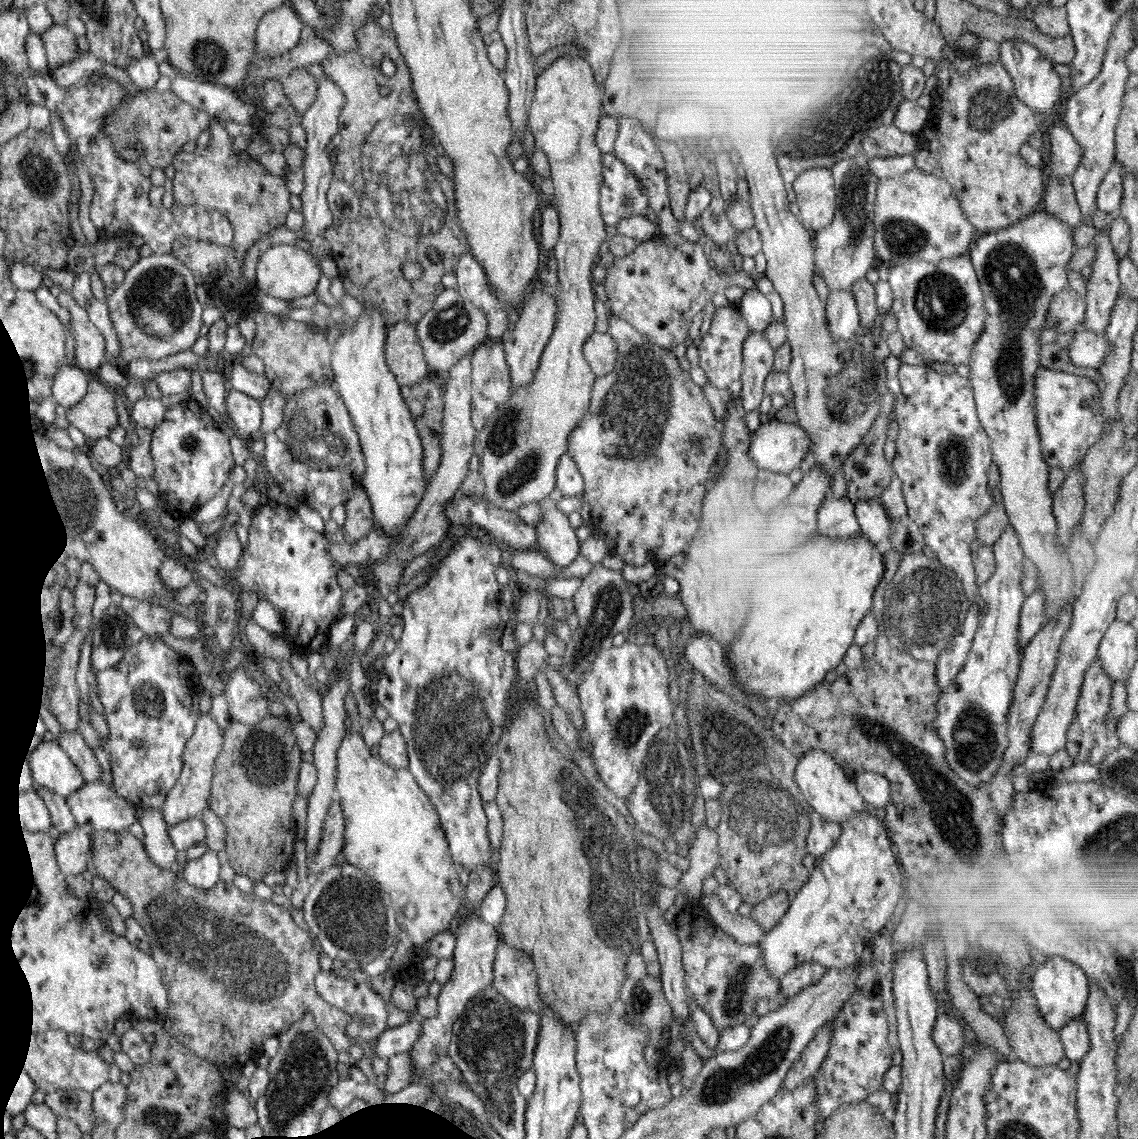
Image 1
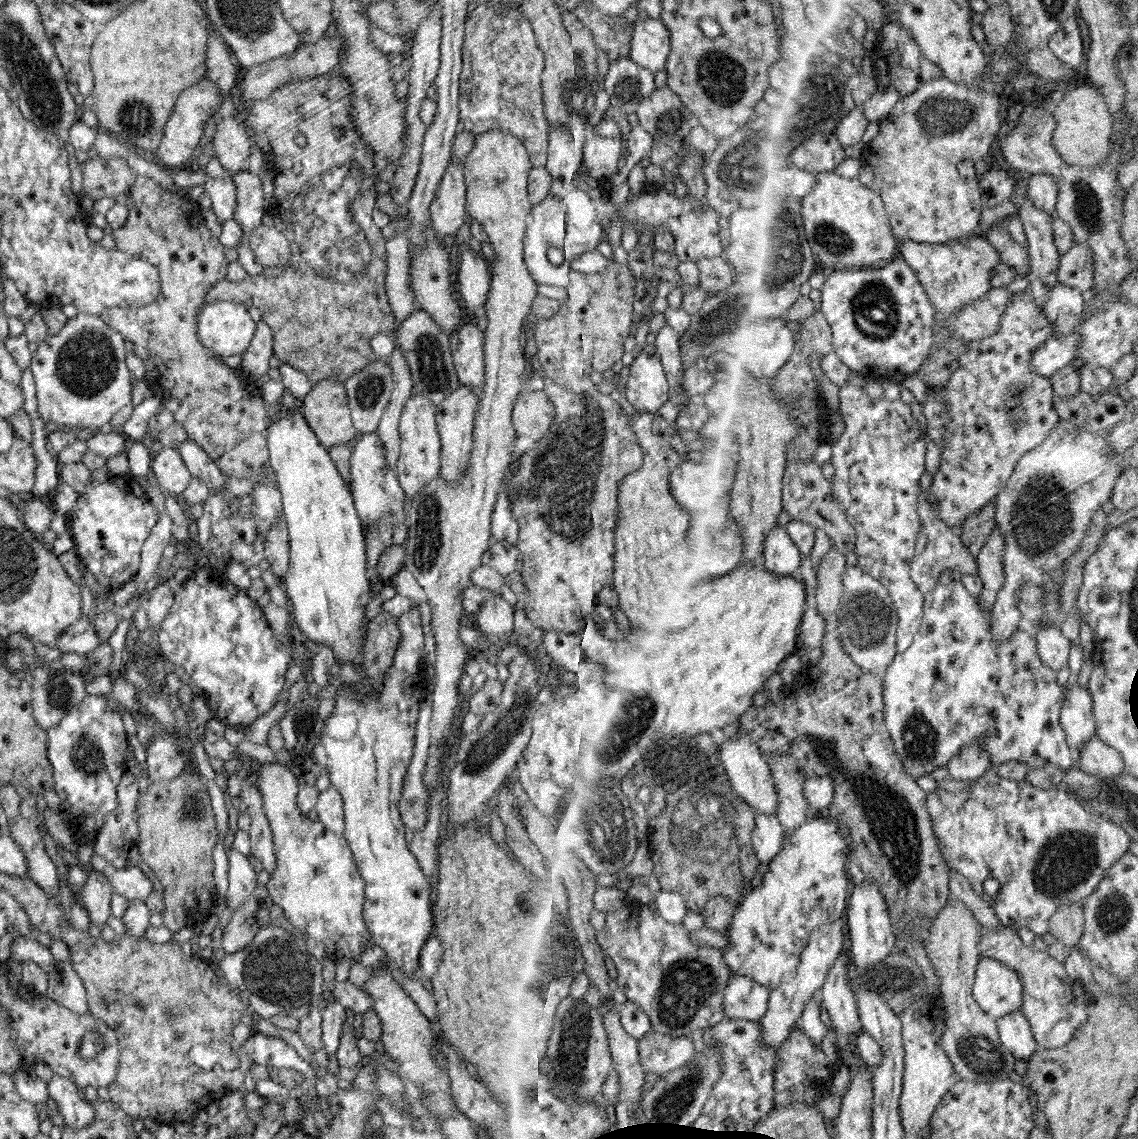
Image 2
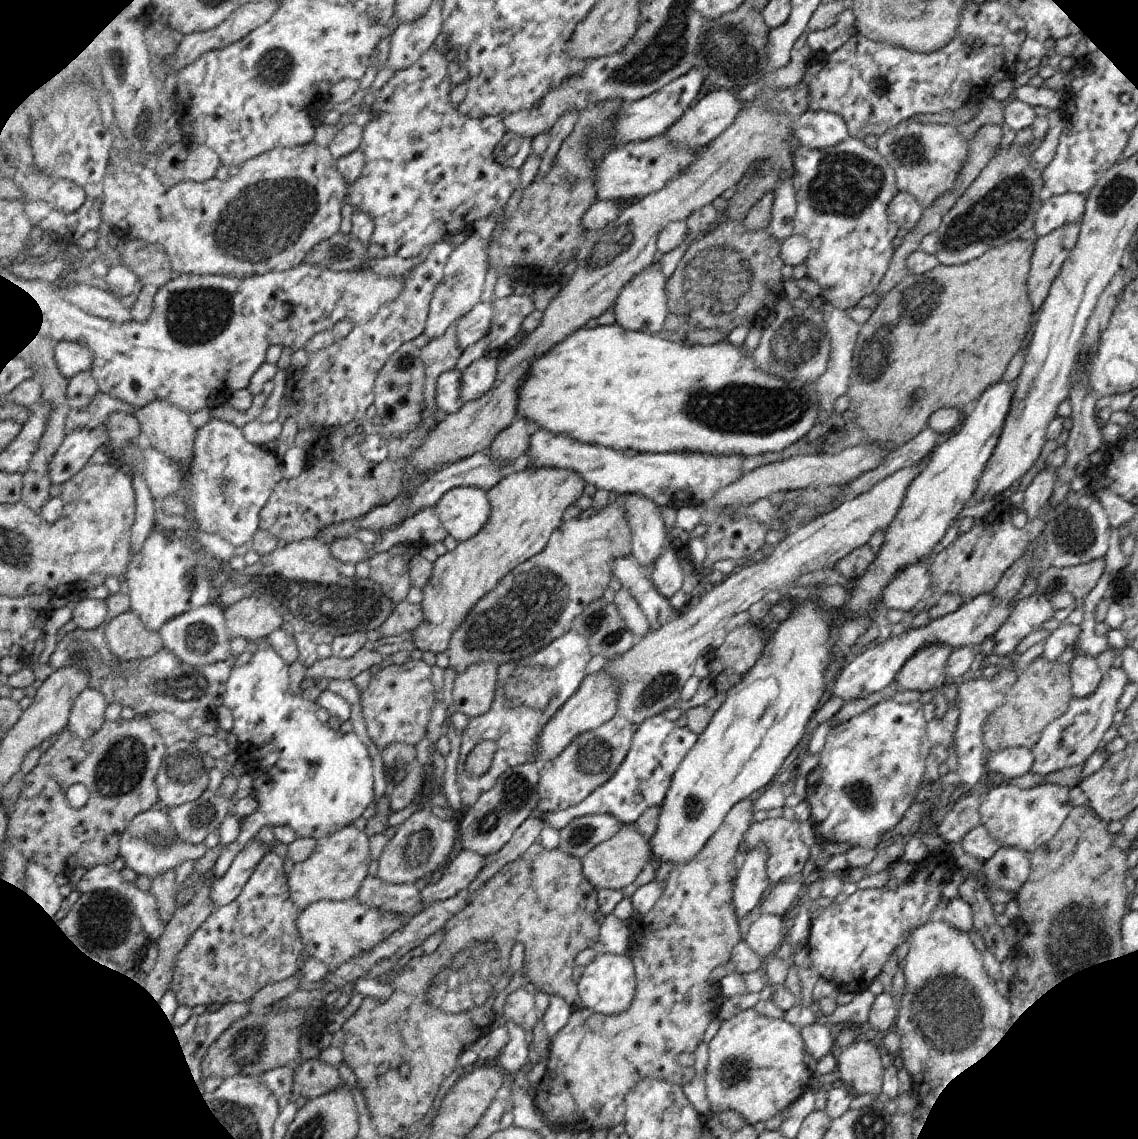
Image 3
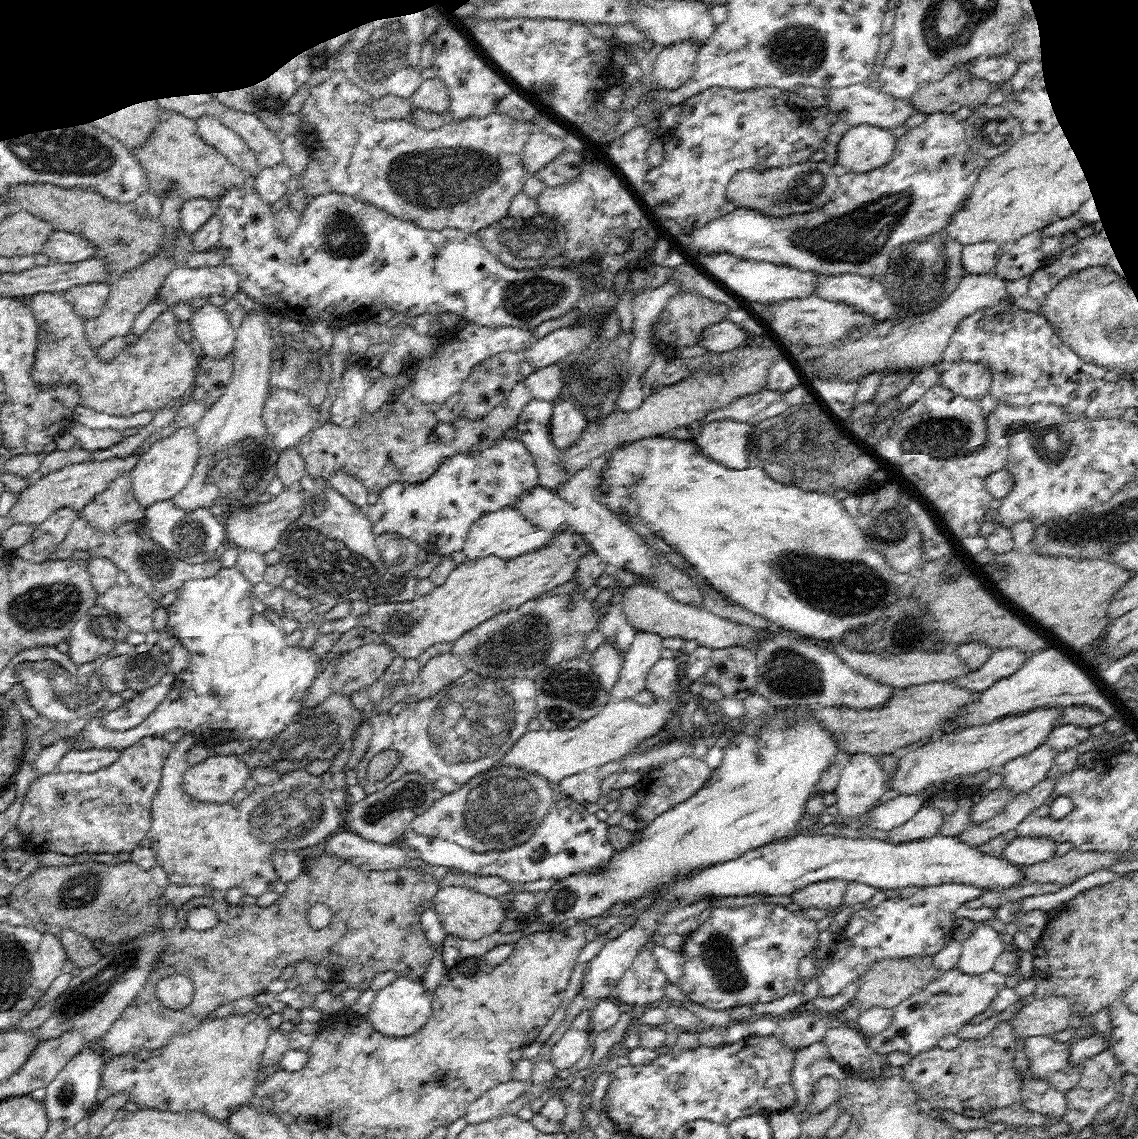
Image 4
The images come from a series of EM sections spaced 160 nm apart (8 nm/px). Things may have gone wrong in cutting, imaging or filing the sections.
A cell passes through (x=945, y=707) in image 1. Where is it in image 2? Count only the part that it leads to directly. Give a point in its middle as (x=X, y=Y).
(x=955, y=685)

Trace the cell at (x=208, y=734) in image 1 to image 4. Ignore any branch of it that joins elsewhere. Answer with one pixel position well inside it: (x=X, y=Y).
(x=1048, y=1015)

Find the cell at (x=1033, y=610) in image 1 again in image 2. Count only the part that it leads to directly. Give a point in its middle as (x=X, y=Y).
(x=989, y=563)

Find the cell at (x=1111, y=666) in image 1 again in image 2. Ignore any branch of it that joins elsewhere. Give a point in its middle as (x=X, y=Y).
(x=1054, y=648)

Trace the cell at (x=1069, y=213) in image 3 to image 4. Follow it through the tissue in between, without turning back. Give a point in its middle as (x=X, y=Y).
(x=1137, y=555)

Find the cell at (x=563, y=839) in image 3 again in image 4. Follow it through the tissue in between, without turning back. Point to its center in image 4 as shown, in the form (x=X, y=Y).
(x=493, y=885)

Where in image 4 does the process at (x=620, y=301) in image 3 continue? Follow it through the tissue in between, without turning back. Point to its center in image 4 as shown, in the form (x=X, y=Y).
(x=724, y=440)

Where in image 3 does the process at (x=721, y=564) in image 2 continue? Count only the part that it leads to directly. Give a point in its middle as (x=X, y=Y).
(x=682, y=476)

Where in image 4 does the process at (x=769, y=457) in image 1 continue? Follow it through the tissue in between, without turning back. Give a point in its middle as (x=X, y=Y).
(x=495, y=535)

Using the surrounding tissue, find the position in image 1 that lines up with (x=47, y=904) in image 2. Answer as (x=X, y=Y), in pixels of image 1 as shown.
(x=116, y=845)

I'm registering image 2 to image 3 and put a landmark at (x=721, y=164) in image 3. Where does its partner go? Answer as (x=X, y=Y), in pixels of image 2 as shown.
(x=789, y=900)

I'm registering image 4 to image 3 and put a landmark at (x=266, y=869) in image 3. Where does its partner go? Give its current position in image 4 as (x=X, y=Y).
(x=157, y=754)

